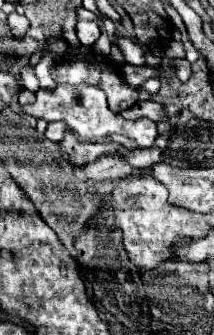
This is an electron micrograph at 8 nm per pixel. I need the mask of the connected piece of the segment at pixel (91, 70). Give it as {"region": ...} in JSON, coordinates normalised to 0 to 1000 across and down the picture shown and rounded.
{"region":[[[332,161],[285,173],[238,227],[266,251],[425,251],[500,275],[509,322],[528,334],[575,334],[640,304],[640,269],[593,257],[565,233],[556,203],[509,167],[481,161]]]}

